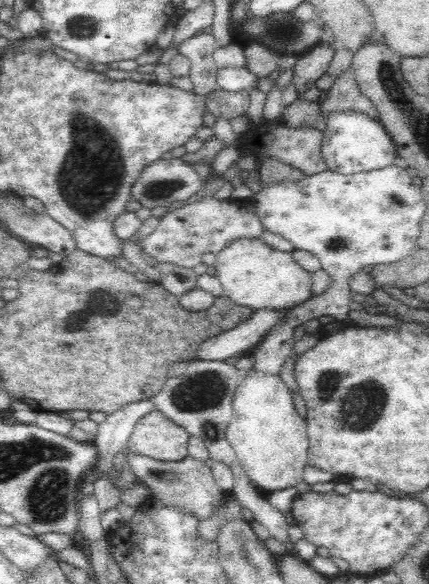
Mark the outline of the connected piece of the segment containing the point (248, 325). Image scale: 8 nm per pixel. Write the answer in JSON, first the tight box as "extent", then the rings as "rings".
{"extent":[191,309,291,361],"rings":[[[291,309],[253,310],[253,314],[241,324],[237,324],[235,328],[202,342],[191,360],[225,361],[229,356],[250,353],[251,349],[273,328],[273,325],[277,324],[277,321],[280,321],[280,318]]]}

